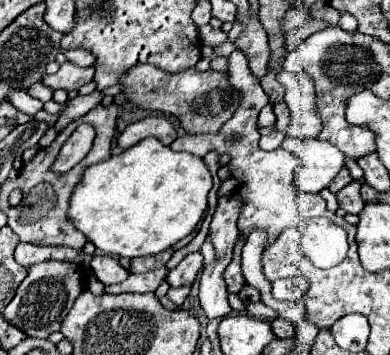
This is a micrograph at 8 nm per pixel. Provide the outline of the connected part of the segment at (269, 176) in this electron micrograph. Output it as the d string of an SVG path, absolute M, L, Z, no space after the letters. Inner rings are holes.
M233 51L229 55L227 77L229 77L229 85L241 95L239 109L235 111L231 121L227 121L215 135L185 133L173 141L171 149L205 157L209 151L217 151L217 147L223 147L223 153L231 155L229 171L237 179L235 191L241 197L243 207L241 207L241 213L237 219L237 227L239 227L241 235L233 249L233 261L227 265L223 277L227 281L227 293L239 293L247 285L247 281L241 273L241 249L245 245L247 235L253 229L263 229L269 237L269 245L273 245L283 229L299 223L299 213L297 213L297 203L295 203L295 197L299 193L299 189L295 185L295 173L299 167L299 159L293 153L283 151L283 149L279 149L279 151L261 151L259 149L261 135L257 133L257 115L259 115L259 109L263 109L269 103L269 99L267 99L265 91L261 89L261 83L257 83L255 77L251 77L251 71L247 69L247 57L243 57L243 53ZM233 133L239 135L239 139L231 143L227 137Z

